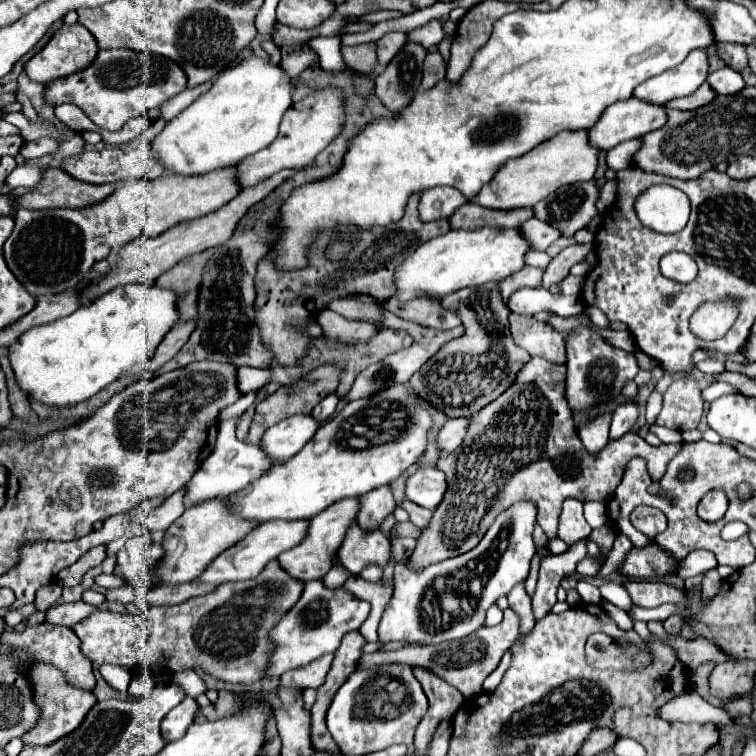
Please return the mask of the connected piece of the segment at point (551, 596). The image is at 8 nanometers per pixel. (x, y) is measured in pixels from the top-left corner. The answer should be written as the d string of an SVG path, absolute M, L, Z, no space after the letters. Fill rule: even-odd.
M586 539L572 543L564 553L546 555L540 565L538 585L532 597L532 610L535 619L541 619L551 611L557 602L557 591L562 579L576 573L576 565L586 557Z

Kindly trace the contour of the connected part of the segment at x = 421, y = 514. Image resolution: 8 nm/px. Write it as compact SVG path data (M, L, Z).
M402 501L400 503L400 507L404 507L408 513L410 513L410 521L416 525L416 527L420 527L420 529L424 529L426 527L426 523L428 523L428 519L432 517L432 511L428 511L428 509L424 509L424 507L420 507L420 505L416 505L416 503L412 503L412 501Z

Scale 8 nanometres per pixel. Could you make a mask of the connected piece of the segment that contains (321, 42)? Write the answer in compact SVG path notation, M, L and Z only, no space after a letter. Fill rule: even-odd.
M314 37L310 41L310 47L320 55L320 65L324 71L348 71L348 65L342 59L342 43L340 37Z

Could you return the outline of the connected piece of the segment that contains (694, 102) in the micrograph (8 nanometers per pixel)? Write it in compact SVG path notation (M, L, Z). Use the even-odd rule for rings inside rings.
M702 83L692 95L688 95L688 97L680 97L680 99L672 99L672 101L668 101L666 105L668 107L672 107L672 109L698 109L698 107L702 107L704 103L710 103L712 99L714 99L714 91L708 87L708 83Z

